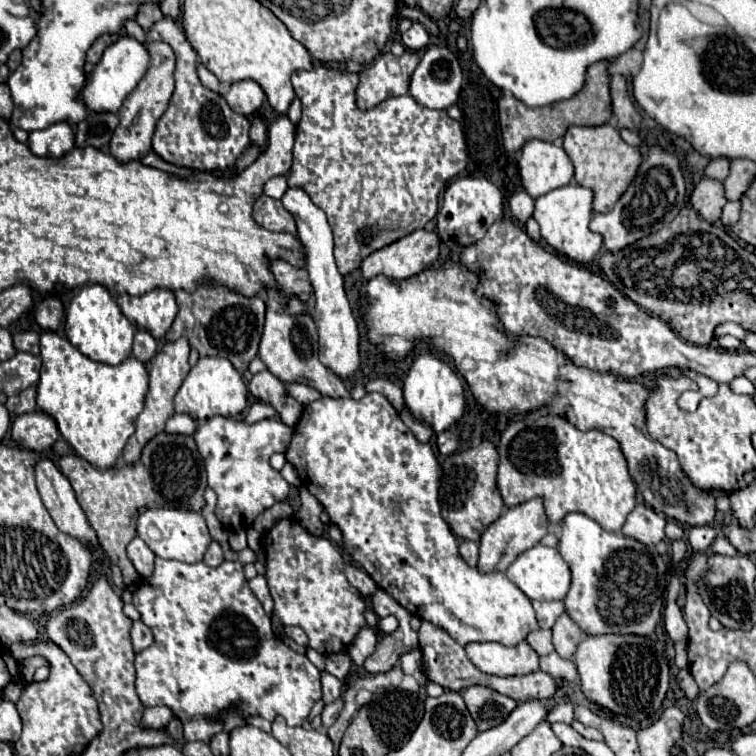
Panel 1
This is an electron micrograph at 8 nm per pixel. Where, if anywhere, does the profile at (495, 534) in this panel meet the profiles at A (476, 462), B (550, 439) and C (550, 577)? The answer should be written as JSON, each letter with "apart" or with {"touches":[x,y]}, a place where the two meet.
{"A":{"touches":[490,523]},"B":{"touches":[533,498]},"C":{"touches":[520,554]}}

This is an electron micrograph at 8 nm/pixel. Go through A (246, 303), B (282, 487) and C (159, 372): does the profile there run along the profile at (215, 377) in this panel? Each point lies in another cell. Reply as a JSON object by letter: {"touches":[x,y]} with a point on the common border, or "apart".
{"A":{"touches":[224,358]},"B":{"touches":[219,415]},"C":{"touches":[178,389]}}

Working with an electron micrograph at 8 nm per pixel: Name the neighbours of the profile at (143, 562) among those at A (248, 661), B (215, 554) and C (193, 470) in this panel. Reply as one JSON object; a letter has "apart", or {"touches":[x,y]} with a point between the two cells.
{"A":{"touches":[152,569]},"B":"apart","C":{"touches":[130,559]}}

